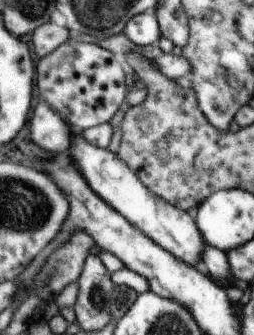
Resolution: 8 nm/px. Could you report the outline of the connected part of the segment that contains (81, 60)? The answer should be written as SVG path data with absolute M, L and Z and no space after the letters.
M67 41L37 64L35 75L39 98L46 101L77 133L108 123L128 94L125 72L114 56L98 44Z

